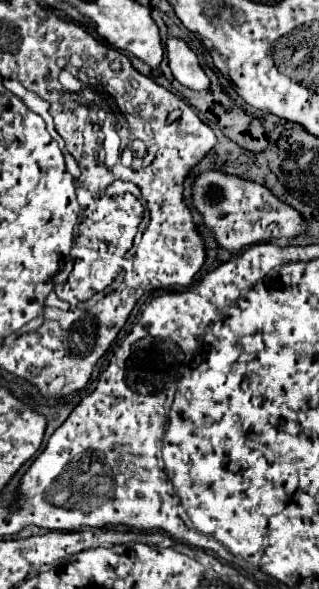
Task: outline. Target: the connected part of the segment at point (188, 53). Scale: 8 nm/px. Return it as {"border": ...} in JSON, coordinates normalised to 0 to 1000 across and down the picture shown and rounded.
{"border":[[[527,65],[520,92],[527,92],[533,119],[571,146],[583,146],[608,156],[658,156],[658,136],[652,136],[646,122],[633,119],[621,95],[583,78],[577,68]]]}

